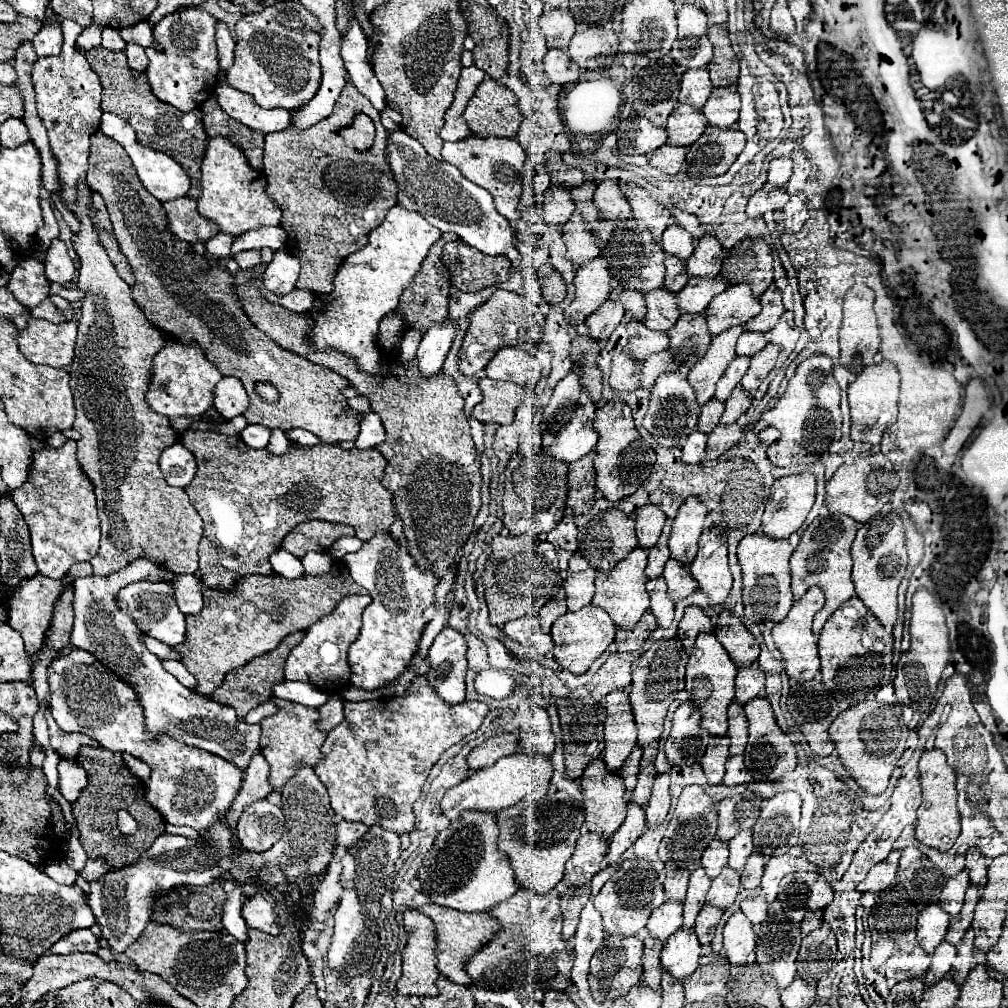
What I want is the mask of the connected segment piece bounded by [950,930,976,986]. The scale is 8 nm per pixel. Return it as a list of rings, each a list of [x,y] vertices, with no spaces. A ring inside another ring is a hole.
[[[968,930],[964,934],[964,938],[960,940],[960,944],[956,946],[958,948],[958,956],[956,956],[956,960],[952,964],[952,970],[950,970],[950,978],[954,980],[954,984],[962,986],[964,980],[966,980],[966,976],[968,976],[968,972],[976,966],[972,942],[974,942],[974,932]]]

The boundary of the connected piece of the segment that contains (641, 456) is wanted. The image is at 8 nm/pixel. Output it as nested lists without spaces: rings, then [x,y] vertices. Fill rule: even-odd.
[[[614,398],[596,410],[594,428],[598,432],[594,458],[596,492],[610,502],[632,496],[648,480],[648,476],[652,474],[652,464],[656,462],[652,446],[644,444],[638,430],[634,428],[632,410],[620,398]]]

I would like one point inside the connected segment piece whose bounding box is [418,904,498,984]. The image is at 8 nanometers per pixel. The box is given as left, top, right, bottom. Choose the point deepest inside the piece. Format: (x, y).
(458, 935)

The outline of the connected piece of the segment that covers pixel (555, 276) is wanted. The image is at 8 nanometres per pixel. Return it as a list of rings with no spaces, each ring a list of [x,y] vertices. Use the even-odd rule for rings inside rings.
[[[542,266],[538,268],[538,280],[542,286],[544,304],[558,306],[566,296],[566,282],[562,280],[562,276],[552,266]]]

